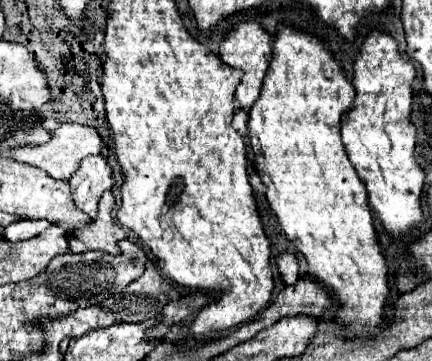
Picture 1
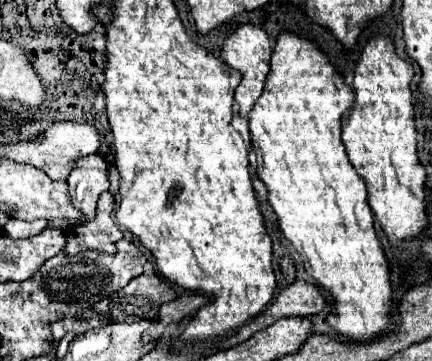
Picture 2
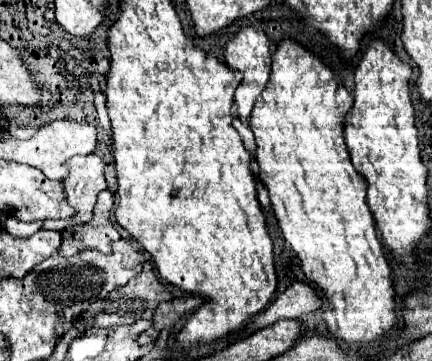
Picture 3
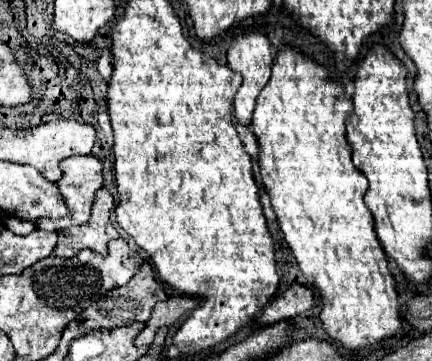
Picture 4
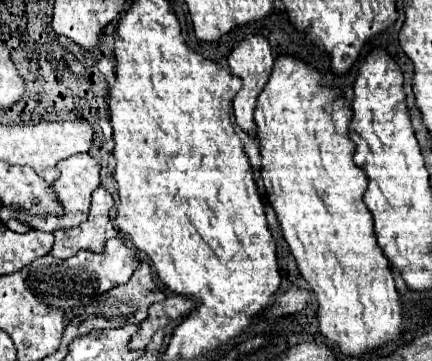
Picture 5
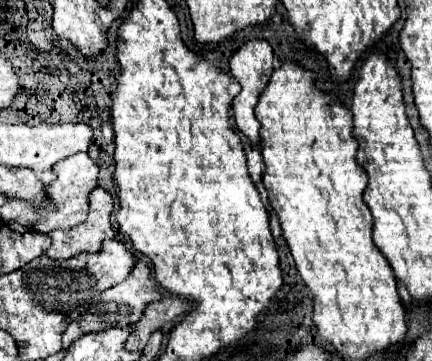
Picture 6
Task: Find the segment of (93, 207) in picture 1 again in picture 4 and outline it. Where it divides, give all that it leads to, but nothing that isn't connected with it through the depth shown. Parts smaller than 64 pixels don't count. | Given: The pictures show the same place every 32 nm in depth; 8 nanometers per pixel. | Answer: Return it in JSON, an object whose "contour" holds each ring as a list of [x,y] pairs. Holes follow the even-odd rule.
{"contour":[[[72,156],[62,164],[64,176],[58,182],[60,192],[70,208],[70,216],[60,220],[36,220],[38,228],[48,232],[66,230],[70,226],[84,224],[90,218],[90,210],[94,204],[94,196],[100,188],[104,188],[102,178],[102,160],[96,156]]]}

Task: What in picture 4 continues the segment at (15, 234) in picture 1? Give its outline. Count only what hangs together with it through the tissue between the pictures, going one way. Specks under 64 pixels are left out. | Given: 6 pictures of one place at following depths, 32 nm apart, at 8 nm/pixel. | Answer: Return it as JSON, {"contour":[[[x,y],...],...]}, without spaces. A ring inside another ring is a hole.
{"contour":[[[8,218],[6,222],[6,228],[14,234],[20,234],[20,236],[26,236],[26,234],[32,234],[38,226],[34,222],[24,222],[24,220],[16,220],[16,218]]]}

